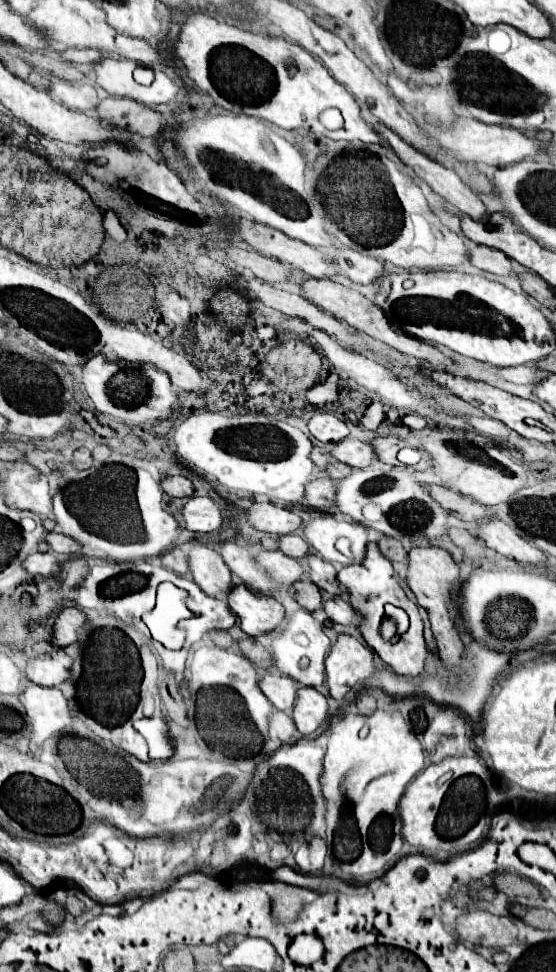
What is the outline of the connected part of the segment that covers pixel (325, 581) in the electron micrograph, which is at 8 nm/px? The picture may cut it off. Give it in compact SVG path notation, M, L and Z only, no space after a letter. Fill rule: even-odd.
M308 555L306 561L308 561L308 565L310 565L312 581L314 581L318 587L324 587L330 595L340 595L340 593L342 593L340 583L338 583L338 579L336 579L336 569L334 569L330 563L326 563L326 561L322 561L322 559L314 557L314 555Z

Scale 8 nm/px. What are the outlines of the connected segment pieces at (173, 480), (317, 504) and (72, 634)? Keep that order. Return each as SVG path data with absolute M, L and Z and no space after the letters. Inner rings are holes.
M176 475L176 477L164 477L162 479L162 487L170 497L192 497L194 495L194 487L190 483L190 479Z
M328 477L314 479L312 485L306 487L308 505L314 507L316 511L328 511L334 505L334 495L336 495L336 483L334 479Z
M64 611L58 621L56 621L56 627L54 627L54 645L58 647L68 647L70 643L76 641L76 635L78 635L78 629L86 623L86 617L82 613L82 619L80 619L80 625L78 621L74 619L74 615L68 615L68 611Z

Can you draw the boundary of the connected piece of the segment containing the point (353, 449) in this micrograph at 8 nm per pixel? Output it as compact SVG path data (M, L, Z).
M342 441L342 445L336 443L332 453L338 461L348 463L352 467L366 467L366 463L372 463L376 457L376 453L372 451L372 445L366 447L366 443L362 443L362 441L356 441L356 445L350 445L350 447L344 441Z

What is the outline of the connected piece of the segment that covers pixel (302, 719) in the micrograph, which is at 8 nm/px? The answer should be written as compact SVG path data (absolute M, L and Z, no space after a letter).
M302 687L298 691L298 701L294 705L294 721L302 735L314 733L326 719L328 703L322 693L318 693L314 687Z

